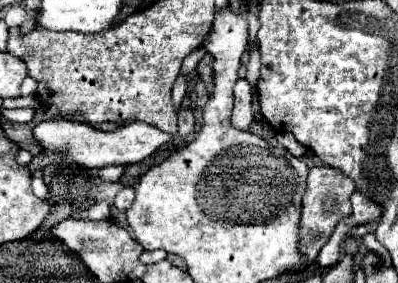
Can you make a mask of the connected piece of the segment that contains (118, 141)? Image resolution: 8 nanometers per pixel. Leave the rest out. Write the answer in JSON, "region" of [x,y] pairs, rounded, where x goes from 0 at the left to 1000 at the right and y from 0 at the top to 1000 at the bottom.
{"region":[[[176,424],[106,431],[85,452],[85,481],[111,530],[126,530],[126,537],[156,530],[166,544],[176,537],[186,572],[211,587],[211,594],[261,594],[261,587],[276,587],[276,580],[357,572],[387,530],[397,530],[402,509],[412,509],[432,488],[427,473],[412,473],[407,459],[392,459],[387,445],[372,445],[367,431],[322,431],[322,438],[307,438],[302,452],[291,452],[281,466],[256,466],[256,459],[241,459],[221,438],[191,438],[191,431],[176,431]]]}

